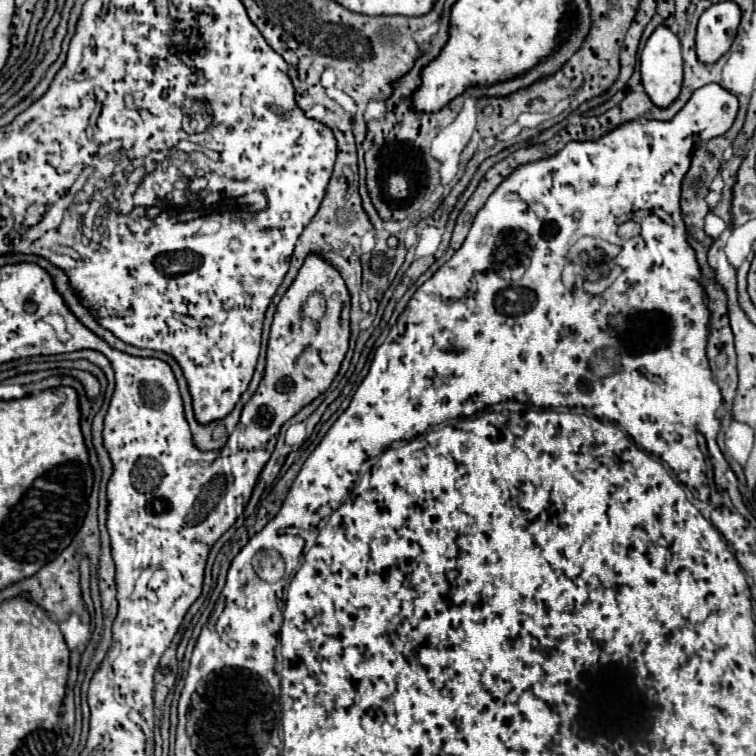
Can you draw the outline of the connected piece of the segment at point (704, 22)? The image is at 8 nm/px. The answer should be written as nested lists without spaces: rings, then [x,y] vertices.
[[[719,2],[709,6],[697,24],[697,58],[703,64],[717,62],[737,34],[741,10],[735,2]]]

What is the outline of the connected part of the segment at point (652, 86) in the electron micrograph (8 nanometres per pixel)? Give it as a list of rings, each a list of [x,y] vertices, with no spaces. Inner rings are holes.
[[[657,26],[655,32],[649,36],[643,52],[641,52],[641,82],[645,86],[645,92],[649,94],[649,98],[655,102],[655,106],[659,108],[667,108],[681,90],[683,84],[683,60],[681,60],[681,42],[677,38],[677,34],[671,32],[671,28],[667,26]]]

